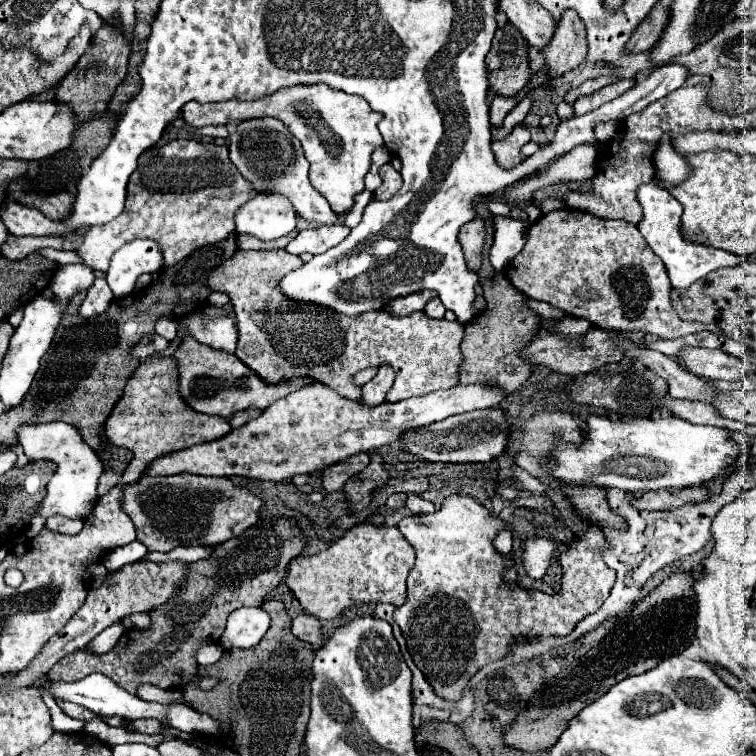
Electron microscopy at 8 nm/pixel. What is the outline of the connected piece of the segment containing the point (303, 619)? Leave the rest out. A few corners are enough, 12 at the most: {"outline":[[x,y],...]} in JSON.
{"outline":[[308,614],[292,618],[296,638],[322,648],[326,642],[320,620]]}

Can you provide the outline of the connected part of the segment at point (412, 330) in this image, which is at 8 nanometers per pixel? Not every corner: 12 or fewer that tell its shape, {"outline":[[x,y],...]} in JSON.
{"outline":[[236,250],[236,356],[266,384],[312,378],[361,402],[390,364],[400,402],[458,384],[464,326],[290,300],[286,250]]}

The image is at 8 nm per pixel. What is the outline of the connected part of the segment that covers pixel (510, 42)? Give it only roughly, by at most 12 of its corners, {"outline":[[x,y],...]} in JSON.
{"outline":[[510,22],[486,56],[490,90],[514,96],[530,82],[528,42]]}

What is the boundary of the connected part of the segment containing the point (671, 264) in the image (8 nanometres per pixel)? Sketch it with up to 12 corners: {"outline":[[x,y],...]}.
{"outline":[[638,188],[648,246],[674,288],[748,260],[684,242],[682,206],[664,188]]}

